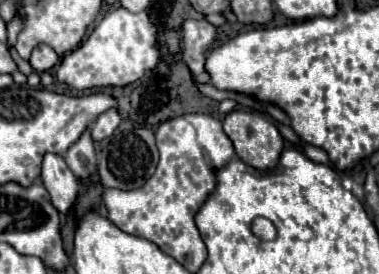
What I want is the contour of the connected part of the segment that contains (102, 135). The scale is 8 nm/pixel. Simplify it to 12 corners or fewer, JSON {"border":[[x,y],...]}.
{"border":[[113,109],[99,115],[91,127],[93,141],[111,137],[121,123]]}

